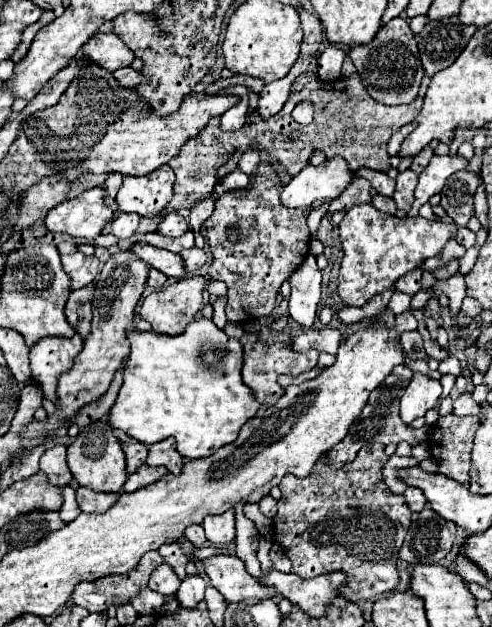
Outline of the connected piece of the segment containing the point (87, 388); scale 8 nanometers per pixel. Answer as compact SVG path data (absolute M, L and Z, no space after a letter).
M131 249L125 251L117 251L115 255L111 255L101 273L99 273L99 281L95 287L95 299L93 299L93 321L91 321L91 335L85 339L83 351L77 355L75 365L71 367L71 371L67 371L65 375L61 375L59 379L59 387L57 387L57 411L53 415L49 415L45 421L33 421L27 429L25 429L25 447L21 449L21 453L43 445L49 437L51 437L51 429L59 427L63 419L75 415L83 405L95 401L97 397L101 397L111 379L113 373L123 365L123 361L129 355L129 341L127 341L127 327L133 321L133 311L137 301L141 299L141 293L145 289L147 283L147 273L149 273L149 265L141 259L137 259L137 255L133 255Z

